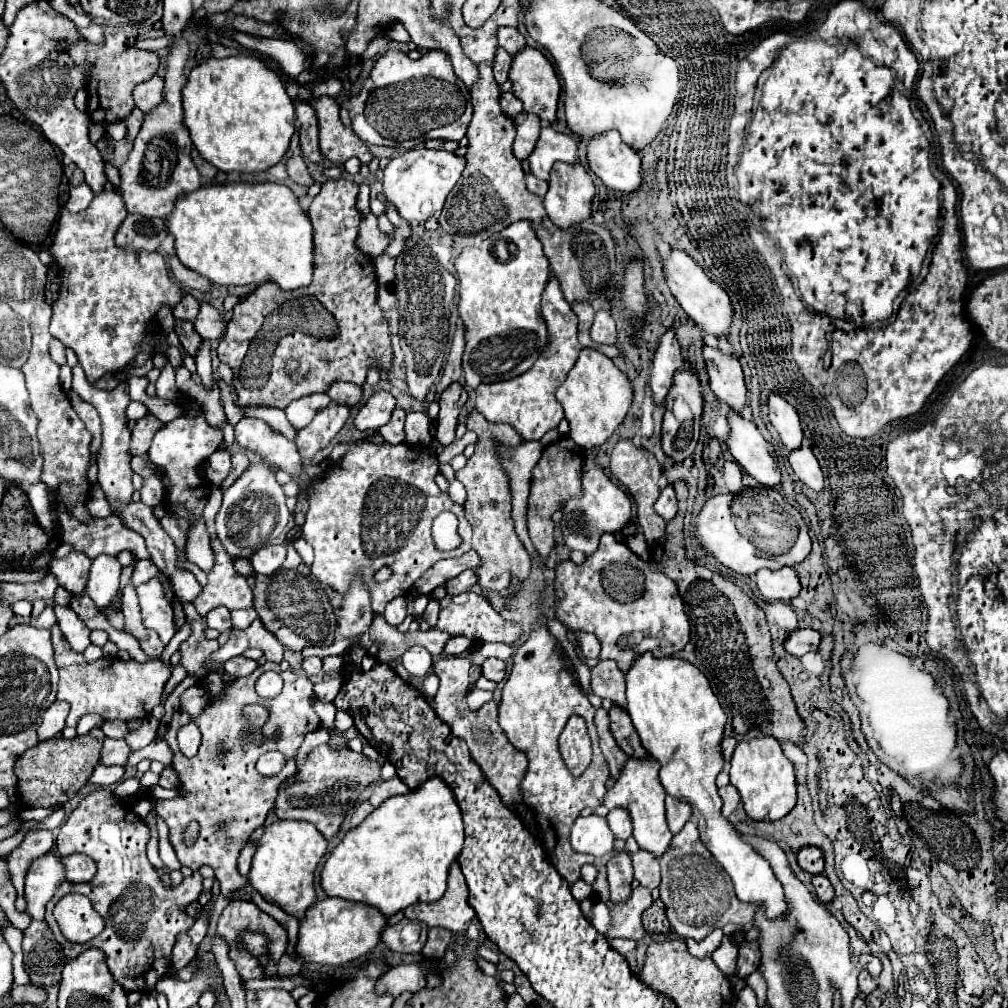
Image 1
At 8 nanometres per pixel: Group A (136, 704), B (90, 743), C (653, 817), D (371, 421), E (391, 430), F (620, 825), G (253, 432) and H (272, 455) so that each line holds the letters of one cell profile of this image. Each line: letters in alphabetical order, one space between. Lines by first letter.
A
B
C
D
E
F
G H

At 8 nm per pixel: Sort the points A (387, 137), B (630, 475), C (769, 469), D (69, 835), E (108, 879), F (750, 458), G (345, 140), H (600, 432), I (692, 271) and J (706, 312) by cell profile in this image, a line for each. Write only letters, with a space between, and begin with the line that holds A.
A
B
C F
D E
G
H
I J

